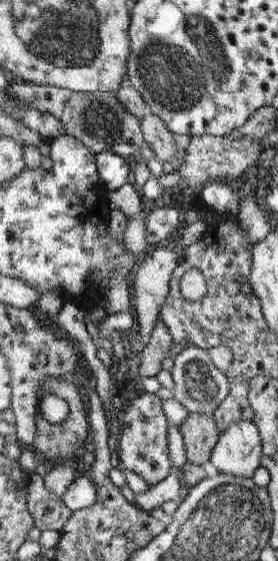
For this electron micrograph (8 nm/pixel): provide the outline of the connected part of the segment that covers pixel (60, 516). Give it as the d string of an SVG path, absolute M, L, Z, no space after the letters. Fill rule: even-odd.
M38 473L31 477L28 495L36 526L41 530L63 530L75 511L60 494L47 488L46 477Z

